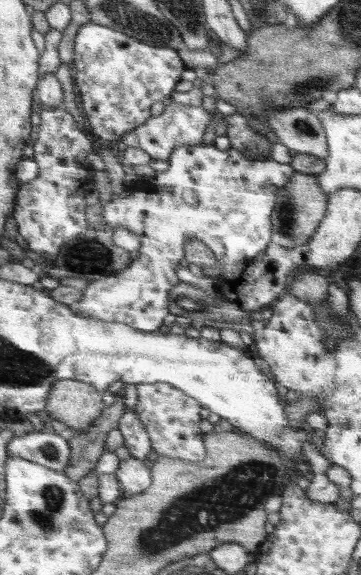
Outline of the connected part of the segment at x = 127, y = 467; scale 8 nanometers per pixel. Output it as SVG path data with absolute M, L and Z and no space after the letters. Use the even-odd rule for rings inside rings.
M135 457L120 461L114 475L120 482L123 494L140 495L147 491L151 484L151 469L147 463L147 460L140 461Z

